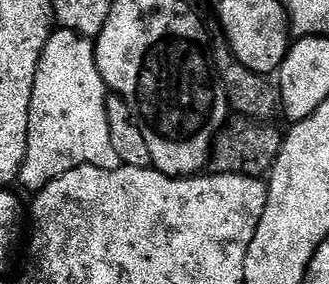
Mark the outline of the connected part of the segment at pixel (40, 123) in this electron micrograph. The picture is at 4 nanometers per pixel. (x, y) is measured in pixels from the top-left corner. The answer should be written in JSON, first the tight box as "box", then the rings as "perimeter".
{"box":[18,28,121,194],"perimeter":[[[68,28],[52,31],[47,45],[39,59],[37,74],[33,82],[33,98],[29,106],[29,130],[27,131],[27,149],[23,164],[19,168],[18,183],[24,184],[31,194],[41,191],[49,182],[61,178],[74,168],[88,164],[101,170],[117,170],[121,167],[117,150],[113,150],[113,141],[109,139],[109,118],[107,117],[107,97],[109,89],[97,70],[95,61],[95,40],[82,36]]]}

